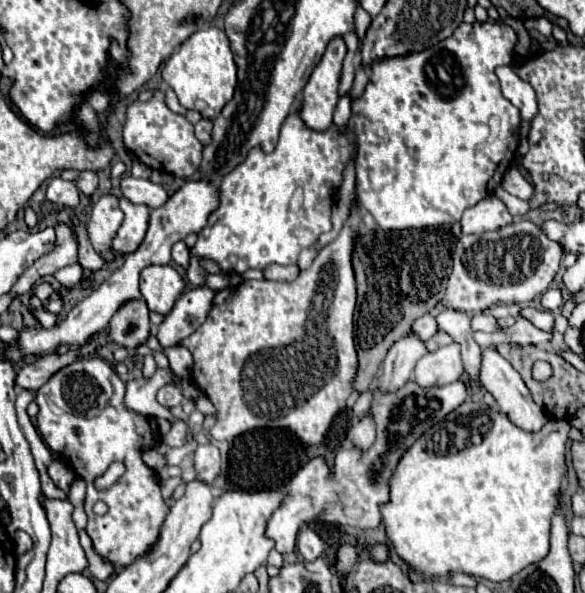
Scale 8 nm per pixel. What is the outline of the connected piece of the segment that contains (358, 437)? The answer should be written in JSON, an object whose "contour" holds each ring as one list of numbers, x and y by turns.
{"contour":[[370,412,364,414,364,418,360,422,356,422,348,434,346,434,346,442,350,442,352,446,360,448,360,450,368,450,376,440,376,422,372,418]]}

